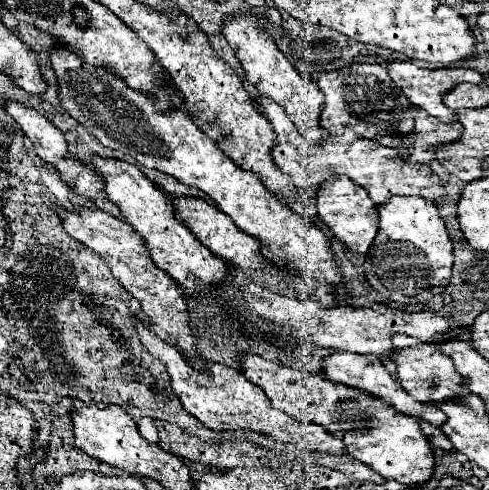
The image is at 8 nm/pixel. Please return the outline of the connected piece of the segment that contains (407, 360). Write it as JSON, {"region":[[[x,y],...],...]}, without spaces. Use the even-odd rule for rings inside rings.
{"region":[[[395,334],[392,341],[397,348],[392,358],[398,366],[398,378],[412,398],[420,402],[446,402],[450,398],[460,398],[462,394],[466,394],[466,380],[462,380],[462,376],[456,372],[450,356],[442,356],[442,352],[438,352],[434,344],[423,344],[405,334]]]}

